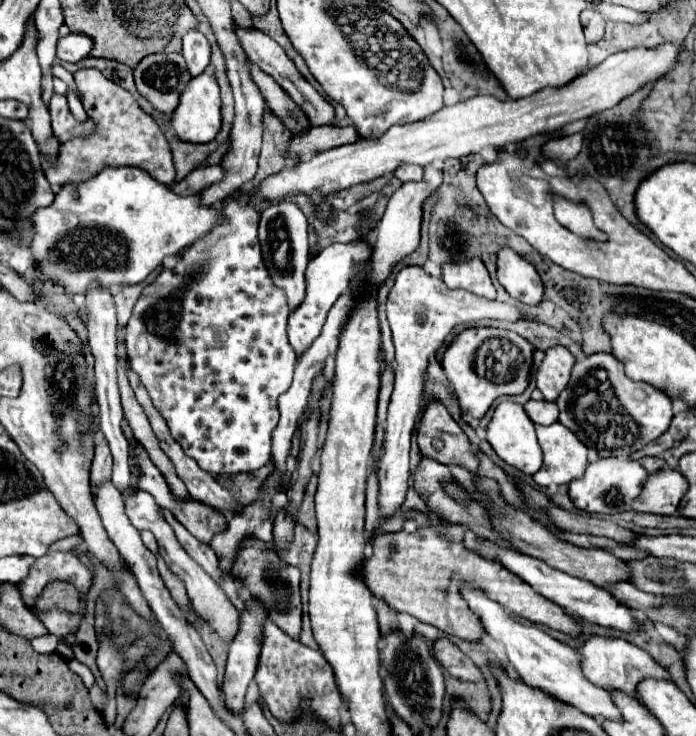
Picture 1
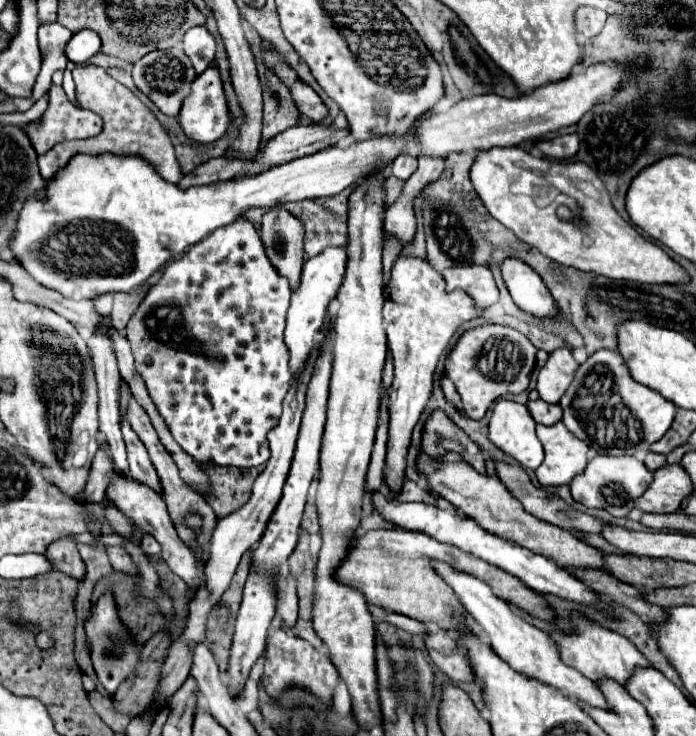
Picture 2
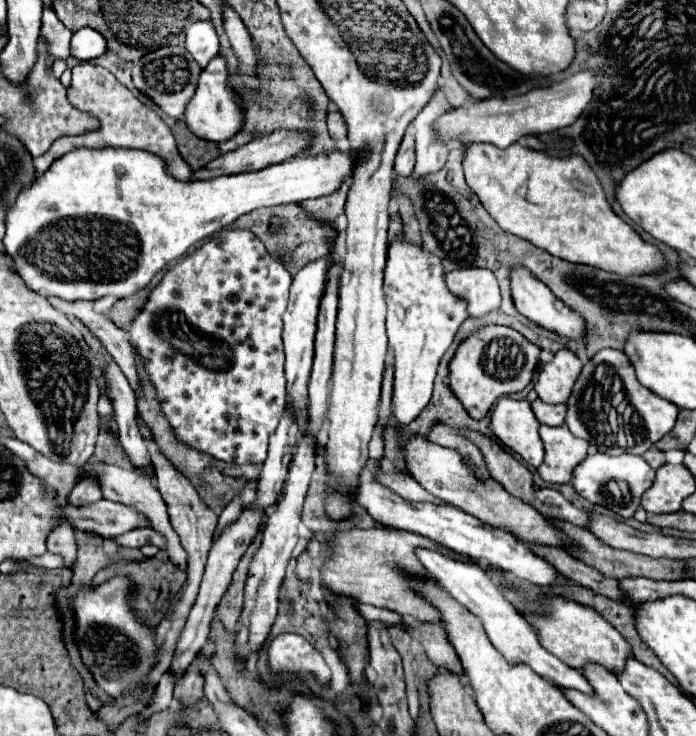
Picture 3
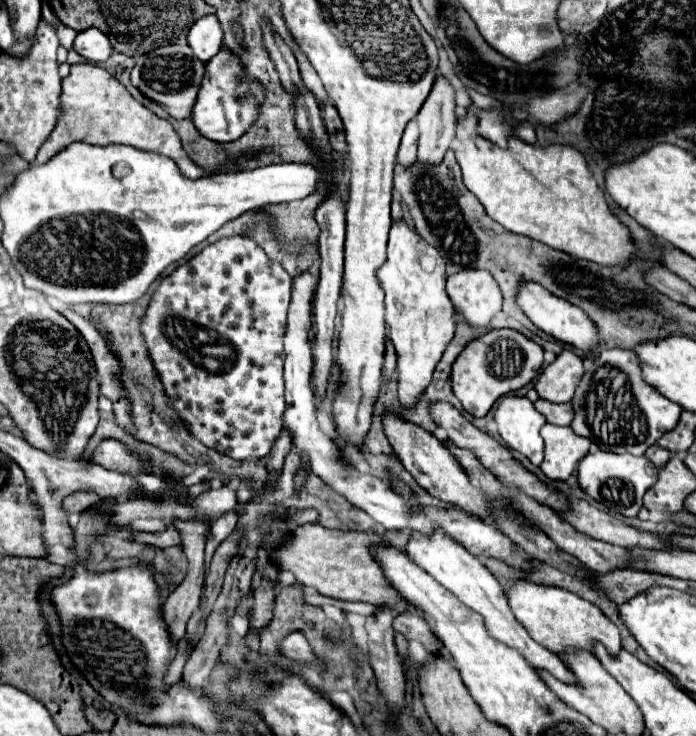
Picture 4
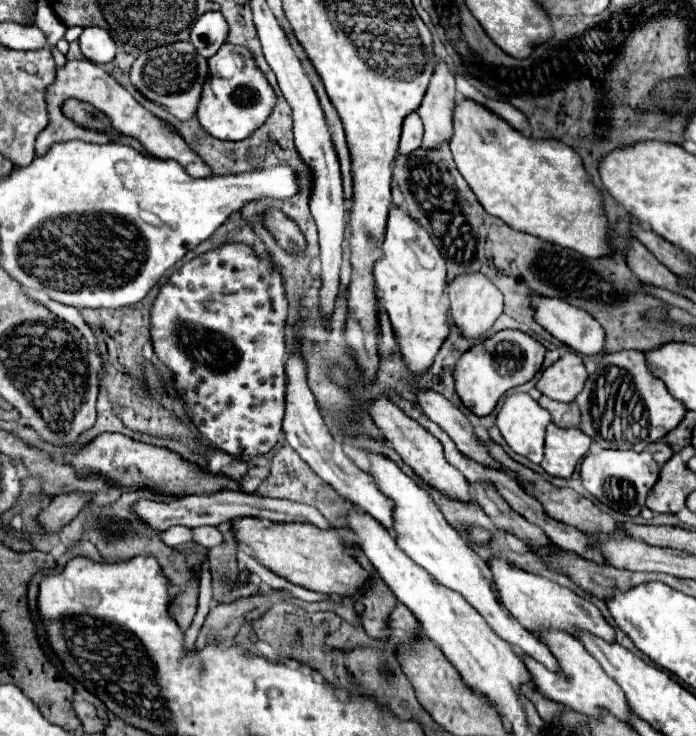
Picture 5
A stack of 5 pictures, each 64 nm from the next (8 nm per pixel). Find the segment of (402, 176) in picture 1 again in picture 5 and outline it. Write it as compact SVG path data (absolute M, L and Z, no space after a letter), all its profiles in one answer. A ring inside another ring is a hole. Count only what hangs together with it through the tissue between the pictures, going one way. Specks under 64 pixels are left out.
M418 112L408 114L402 124L402 136L400 136L400 154L412 154L420 146L420 138L424 136L424 124L420 122Z

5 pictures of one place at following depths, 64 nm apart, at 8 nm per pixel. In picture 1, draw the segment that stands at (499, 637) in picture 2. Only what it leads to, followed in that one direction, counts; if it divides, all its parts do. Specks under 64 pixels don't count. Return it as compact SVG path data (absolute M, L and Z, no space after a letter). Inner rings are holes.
M462 584L460 594L468 602L470 610L480 618L484 630L496 642L500 642L504 646L508 662L514 666L514 670L520 674L520 678L524 682L528 682L528 686L540 688L540 690L548 692L550 696L554 696L566 704L576 706L580 712L588 714L588 716L602 716L602 718L610 718L610 720L620 720L620 712L614 706L610 694L606 690L600 690L592 682L588 682L588 678L582 674L580 656L576 654L574 648L554 640L552 636L548 636L546 632L542 632L534 626L522 626L498 602L490 600L482 590L474 588L472 584Z

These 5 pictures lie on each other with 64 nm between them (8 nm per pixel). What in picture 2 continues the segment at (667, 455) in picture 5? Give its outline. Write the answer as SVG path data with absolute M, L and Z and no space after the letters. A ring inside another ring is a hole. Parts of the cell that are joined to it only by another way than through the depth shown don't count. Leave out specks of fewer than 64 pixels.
M648 452L648 454L644 456L644 464L654 472L656 468L662 468L662 466L666 464L666 456L662 456L662 454L654 454L654 452Z

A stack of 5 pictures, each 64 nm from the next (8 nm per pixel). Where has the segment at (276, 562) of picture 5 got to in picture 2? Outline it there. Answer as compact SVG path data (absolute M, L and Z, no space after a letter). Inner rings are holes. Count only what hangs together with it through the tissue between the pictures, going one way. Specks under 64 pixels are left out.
M400 528L390 530L368 530L366 534L354 534L352 546L344 558L344 562L336 568L334 578L336 582L360 590L370 604L376 604L384 610L410 616L422 624L434 624L442 630L462 630L466 626L466 612L452 594L452 590L442 582L442 578L436 576L436 572L430 566L430 560L438 558L444 562L450 562L456 570L470 572L482 580L486 580L494 594L504 598L506 602L512 602L530 614L550 620L552 612L548 610L546 602L534 594L528 586L524 586L516 576L472 556L456 550L454 546L440 544L428 534L422 532L410 532Z

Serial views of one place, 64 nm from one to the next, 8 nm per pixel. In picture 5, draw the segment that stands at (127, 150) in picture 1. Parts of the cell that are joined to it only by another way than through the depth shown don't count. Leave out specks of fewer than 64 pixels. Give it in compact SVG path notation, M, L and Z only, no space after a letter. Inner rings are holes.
M68 60L64 66L56 68L56 82L52 82L52 86L48 86L48 126L36 136L36 152L38 154L44 154L56 142L68 142L68 140L84 140L84 142L92 142L92 144L108 142L106 134L98 134L92 130L80 128L78 124L74 124L72 120L62 116L60 106L70 96L90 102L94 108L98 108L112 120L114 130L118 130L120 134L138 138L144 144L144 148L150 150L150 154L154 154L158 158L172 158L172 160L180 162L190 176L206 178L208 174L212 174L212 170L208 170L208 166L204 166L204 162L200 162L200 158L196 158L196 154L192 154L192 150L188 150L188 144L178 134L174 134L160 118L156 118L146 108L142 108L112 76L108 76L98 64L94 64L90 60Z

